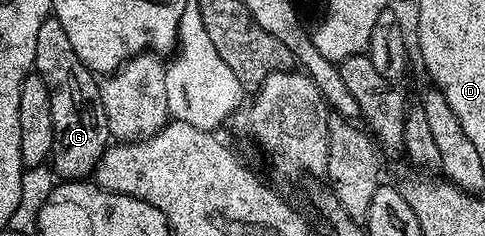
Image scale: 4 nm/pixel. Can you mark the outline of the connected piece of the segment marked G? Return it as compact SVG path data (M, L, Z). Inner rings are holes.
M51 16L44 20L44 24L40 24L33 69L44 80L50 93L54 129L52 163L55 172L62 180L89 179L102 159L102 153L111 145L112 135L98 91L99 79L94 71L83 64L80 56L76 56L68 35L64 33L64 24L60 24L58 18Z

